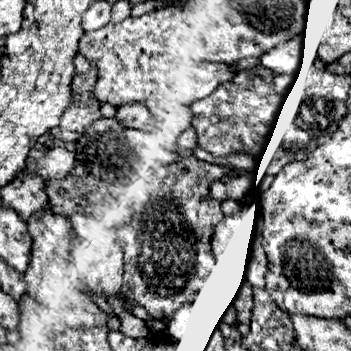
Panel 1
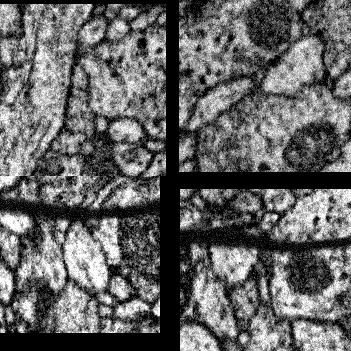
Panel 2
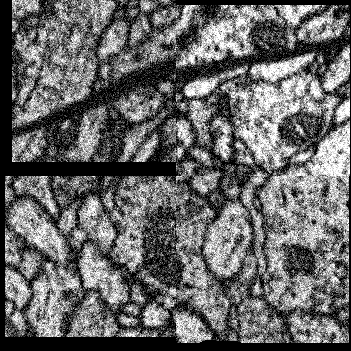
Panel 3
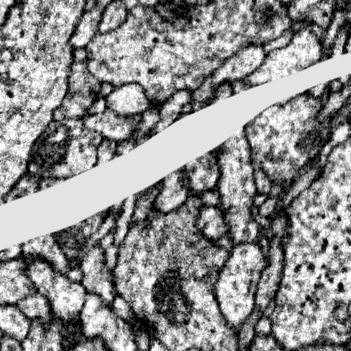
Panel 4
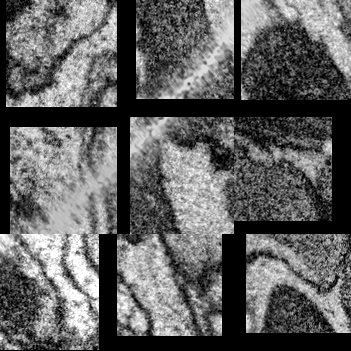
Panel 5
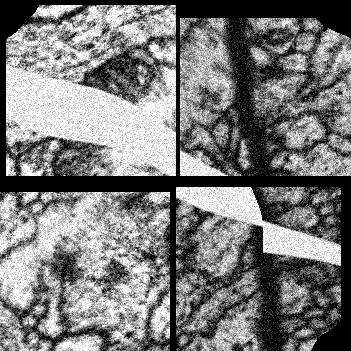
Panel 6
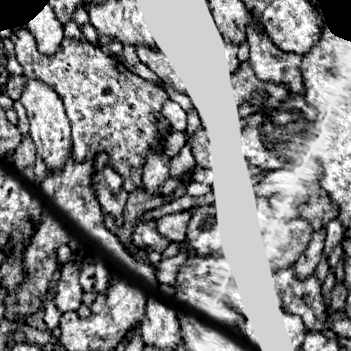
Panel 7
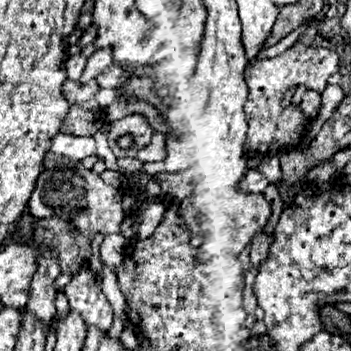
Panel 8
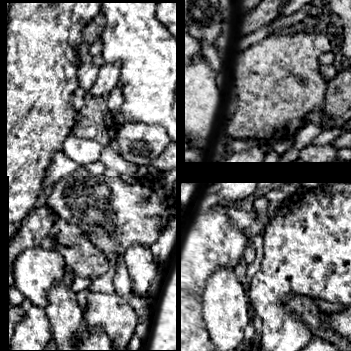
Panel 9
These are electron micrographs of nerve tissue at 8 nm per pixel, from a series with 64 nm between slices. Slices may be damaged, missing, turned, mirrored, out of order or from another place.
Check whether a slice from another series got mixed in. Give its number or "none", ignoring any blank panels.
5

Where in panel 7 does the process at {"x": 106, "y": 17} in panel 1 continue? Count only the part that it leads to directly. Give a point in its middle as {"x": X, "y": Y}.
{"x": 334, "y": 233}

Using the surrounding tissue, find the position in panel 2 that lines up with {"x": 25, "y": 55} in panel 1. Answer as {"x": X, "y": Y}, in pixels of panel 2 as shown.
{"x": 26, "y": 63}

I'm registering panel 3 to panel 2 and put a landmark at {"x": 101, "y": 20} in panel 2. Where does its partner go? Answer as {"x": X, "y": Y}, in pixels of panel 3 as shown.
{"x": 128, "y": 16}

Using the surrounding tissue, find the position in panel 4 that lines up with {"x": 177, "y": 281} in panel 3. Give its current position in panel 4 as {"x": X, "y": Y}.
{"x": 189, "y": 318}

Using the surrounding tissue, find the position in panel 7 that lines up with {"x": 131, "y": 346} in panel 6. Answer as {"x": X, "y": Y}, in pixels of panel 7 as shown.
{"x": 37, "y": 74}

